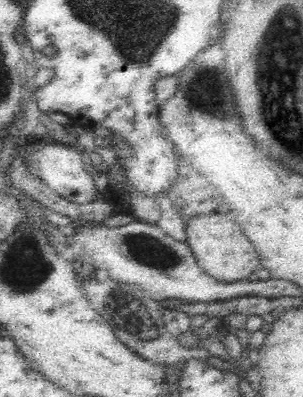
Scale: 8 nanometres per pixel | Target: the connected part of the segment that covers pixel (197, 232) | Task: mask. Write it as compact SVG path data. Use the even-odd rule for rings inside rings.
M211 213L210 215L192 216L186 218L186 242L196 256L198 265L206 274L214 279L234 283L248 280L262 274L260 258L250 240L245 236L240 223L234 217L226 214Z

